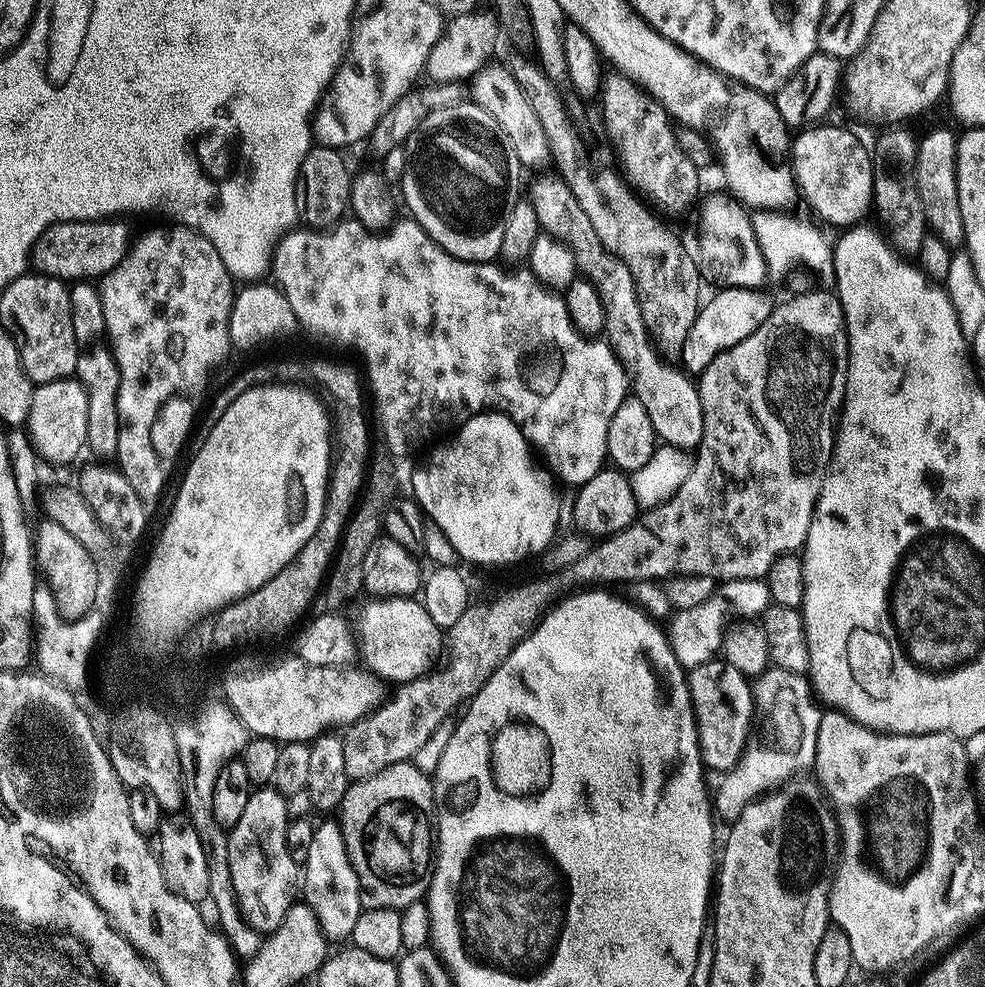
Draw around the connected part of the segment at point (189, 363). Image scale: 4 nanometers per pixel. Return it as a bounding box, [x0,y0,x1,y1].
[98,226,234,502]

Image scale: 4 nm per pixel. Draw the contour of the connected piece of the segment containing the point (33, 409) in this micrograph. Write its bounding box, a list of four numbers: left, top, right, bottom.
[26,378,88,464]

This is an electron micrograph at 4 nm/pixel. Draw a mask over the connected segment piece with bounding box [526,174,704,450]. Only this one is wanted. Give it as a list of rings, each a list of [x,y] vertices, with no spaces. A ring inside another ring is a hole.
[[[559,174],[551,175],[538,177],[529,188],[527,185],[527,199],[534,208],[534,214],[538,216],[541,229],[551,239],[564,244],[572,252],[579,275],[588,280],[598,292],[598,298],[602,298],[606,314],[604,332],[607,339],[616,342],[621,336],[624,340],[633,340],[632,368],[630,364],[631,395],[636,396],[638,402],[642,402],[642,406],[646,406],[646,414],[650,414],[650,422],[661,441],[670,442],[673,448],[685,450],[691,449],[691,444],[692,447],[699,445],[704,429],[704,411],[699,387],[691,375],[682,370],[678,372],[674,369],[676,367],[661,359],[649,343],[650,337],[644,330],[642,310],[638,306],[638,294],[630,270],[617,256],[608,252],[599,240],[585,211],[578,204],[578,198],[572,192],[572,186]],[[672,438],[673,440],[670,440]]]

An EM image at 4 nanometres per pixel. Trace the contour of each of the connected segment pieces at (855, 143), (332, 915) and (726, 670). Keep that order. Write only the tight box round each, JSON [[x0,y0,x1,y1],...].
[[791,126,874,226],[302,821,362,941],[686,658,754,774]]

